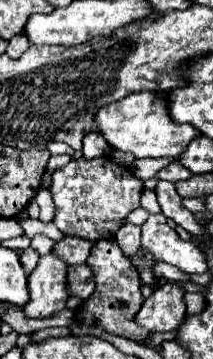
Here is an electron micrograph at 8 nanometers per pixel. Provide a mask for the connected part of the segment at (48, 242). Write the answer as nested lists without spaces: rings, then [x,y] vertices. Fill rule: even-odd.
[[[37,234],[33,240],[31,240],[31,246],[43,256],[43,254],[49,254],[51,250],[53,250],[53,246],[55,246],[55,242],[51,240],[51,238],[47,238],[47,236],[43,236],[43,234]]]

